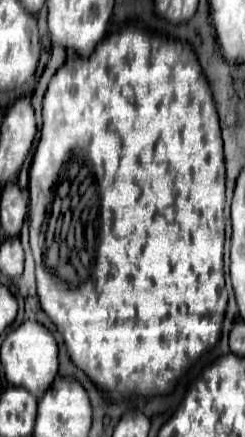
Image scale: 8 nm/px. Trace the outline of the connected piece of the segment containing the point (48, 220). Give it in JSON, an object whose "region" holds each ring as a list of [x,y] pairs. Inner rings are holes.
{"region":[[[126,26],[116,34],[110,34],[104,42],[98,44],[90,58],[74,58],[68,54],[66,64],[52,76],[50,86],[42,102],[42,130],[40,142],[30,168],[30,210],[28,210],[28,228],[30,228],[30,248],[36,262],[36,290],[40,306],[46,316],[54,322],[58,332],[64,338],[68,356],[76,368],[80,368],[102,396],[110,402],[126,400],[132,394],[140,392],[140,398],[152,398],[168,394],[176,388],[182,372],[210,346],[220,338],[222,322],[228,308],[228,292],[224,286],[224,156],[222,156],[222,136],[216,106],[206,86],[206,78],[198,66],[198,60],[192,48],[182,46],[174,40],[154,38],[150,32]],[[70,186],[68,212],[52,218],[50,208],[52,200],[58,198],[58,190]],[[66,220],[64,226],[76,228],[48,228],[52,222]]]}

